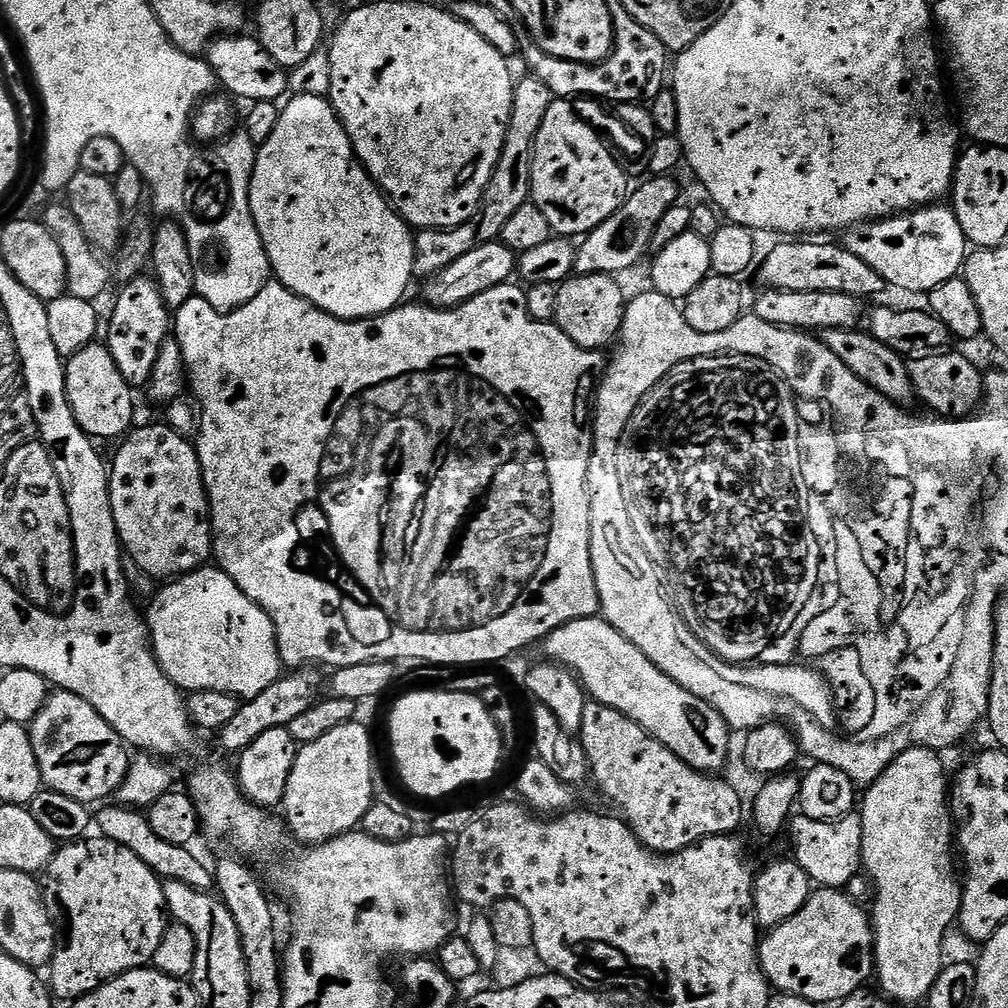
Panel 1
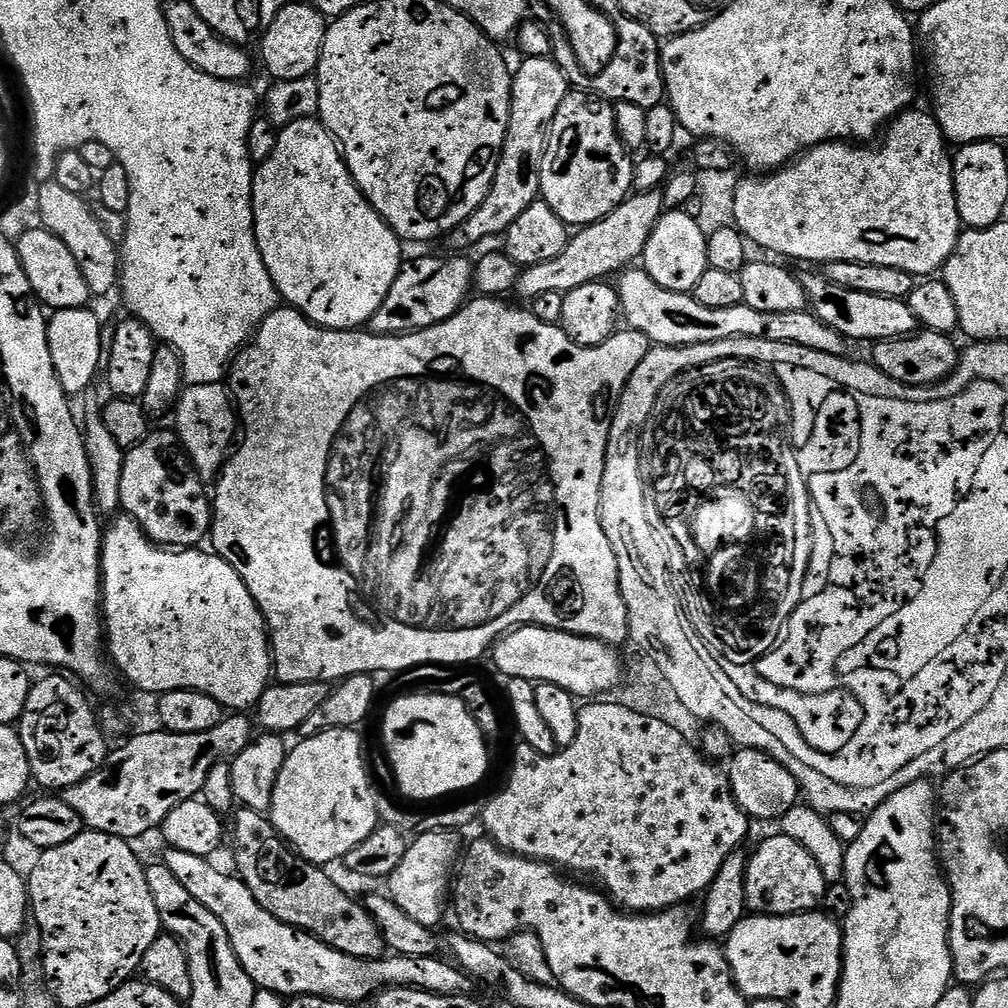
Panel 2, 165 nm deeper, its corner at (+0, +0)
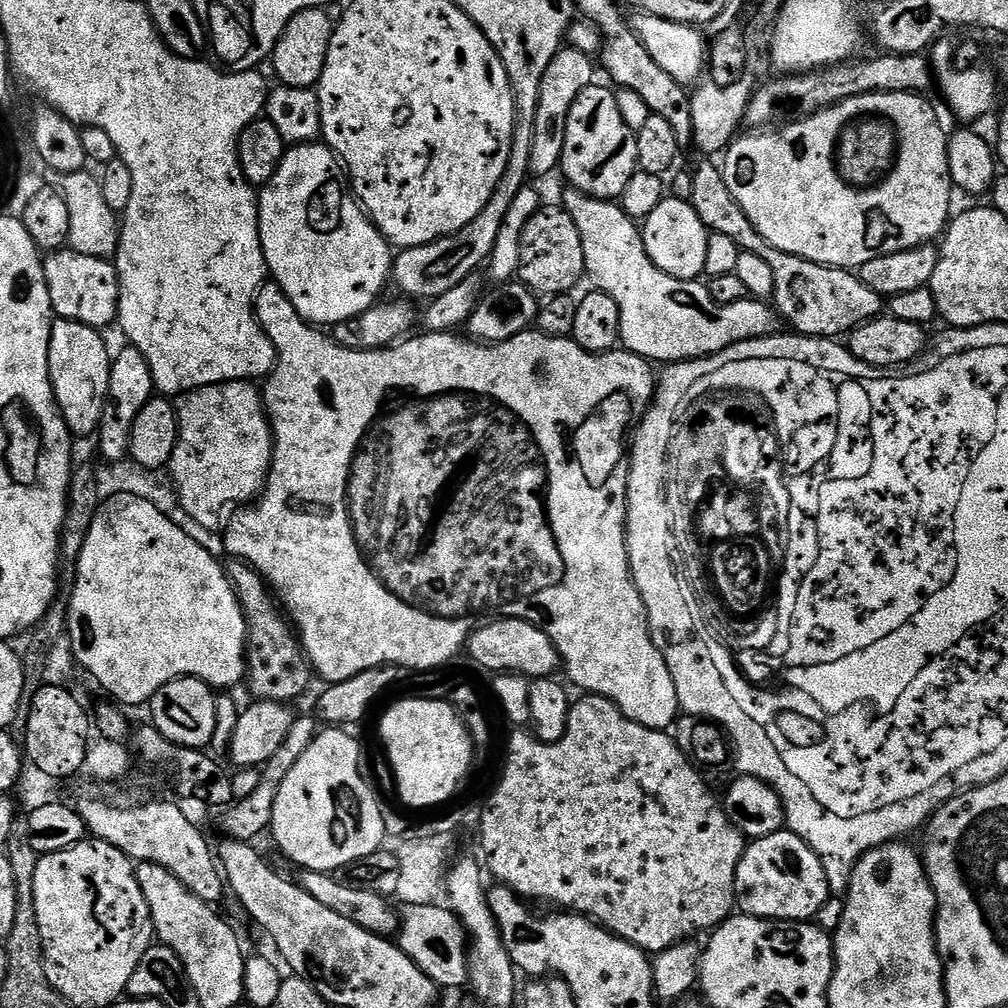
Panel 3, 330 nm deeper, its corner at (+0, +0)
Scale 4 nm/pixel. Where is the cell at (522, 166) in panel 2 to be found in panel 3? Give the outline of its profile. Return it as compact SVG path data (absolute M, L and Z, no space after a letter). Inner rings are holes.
M561 47L560 53L546 66L546 78L542 78L542 92L538 94L538 116L534 118L534 148L530 150L529 173L533 177L548 176L560 167L562 150L566 142L566 122L570 106L594 82L593 57L579 52L577 48Z

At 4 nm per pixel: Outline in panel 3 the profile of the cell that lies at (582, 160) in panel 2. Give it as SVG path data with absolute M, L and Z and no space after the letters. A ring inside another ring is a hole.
M593 82L578 94L574 106L570 106L559 171L564 172L567 183L582 194L615 201L626 190L626 182L638 171L638 142L618 110L616 92L608 88L599 88L599 83Z

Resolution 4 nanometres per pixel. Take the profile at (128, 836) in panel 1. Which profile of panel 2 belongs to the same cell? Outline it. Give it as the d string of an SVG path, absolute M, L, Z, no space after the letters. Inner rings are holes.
M168 848L165 853L162 862L170 874L174 874L174 878L178 878L178 882L182 882L182 886L186 886L186 890L190 890L190 894L194 894L194 898L198 898L198 902L202 902L218 922L222 922L222 926L226 926L230 946L234 946L234 954L238 954L242 970L246 970L257 989L272 991L283 998L322 996L325 1000L340 1000L346 1006L360 1004L363 1000L371 1001L385 988L417 988L439 996L473 995L473 981L455 963L440 960L439 955L410 958L392 954L389 960L347 956L317 936L274 918L274 914L270 914L270 910L263 908L258 898L250 894L239 875L215 868L211 859L186 854L177 848Z

